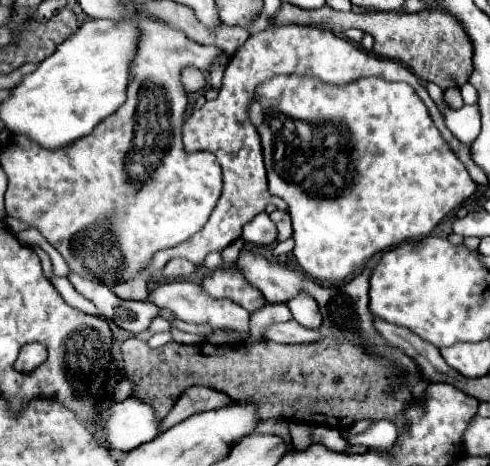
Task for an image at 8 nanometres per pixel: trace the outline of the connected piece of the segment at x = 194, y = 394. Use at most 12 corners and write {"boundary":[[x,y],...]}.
{"boundary":[[191,386],[181,394],[169,416],[167,430],[193,414],[231,404],[225,392]]}

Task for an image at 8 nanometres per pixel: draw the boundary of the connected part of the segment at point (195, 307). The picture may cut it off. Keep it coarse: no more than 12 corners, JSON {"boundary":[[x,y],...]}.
{"boundary":[[187,280],[147,300],[189,324],[249,330],[249,312]]}

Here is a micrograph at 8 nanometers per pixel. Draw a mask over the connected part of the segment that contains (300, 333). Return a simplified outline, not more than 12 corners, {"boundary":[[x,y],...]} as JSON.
{"boundary":[[295,320],[269,326],[265,338],[281,344],[317,342],[319,330]]}

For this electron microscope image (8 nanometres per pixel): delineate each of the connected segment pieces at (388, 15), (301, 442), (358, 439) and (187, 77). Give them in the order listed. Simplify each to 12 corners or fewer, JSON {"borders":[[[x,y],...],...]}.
{"borders":[[[283,4],[275,26],[373,36],[375,54],[459,88],[473,42],[449,12],[337,12]],[[289,424],[297,450],[313,444],[313,428],[305,424]],[[381,420],[361,434],[347,434],[347,444],[389,448],[397,440],[393,422]],[[183,70],[187,92],[205,90],[207,82],[201,70]]]}

